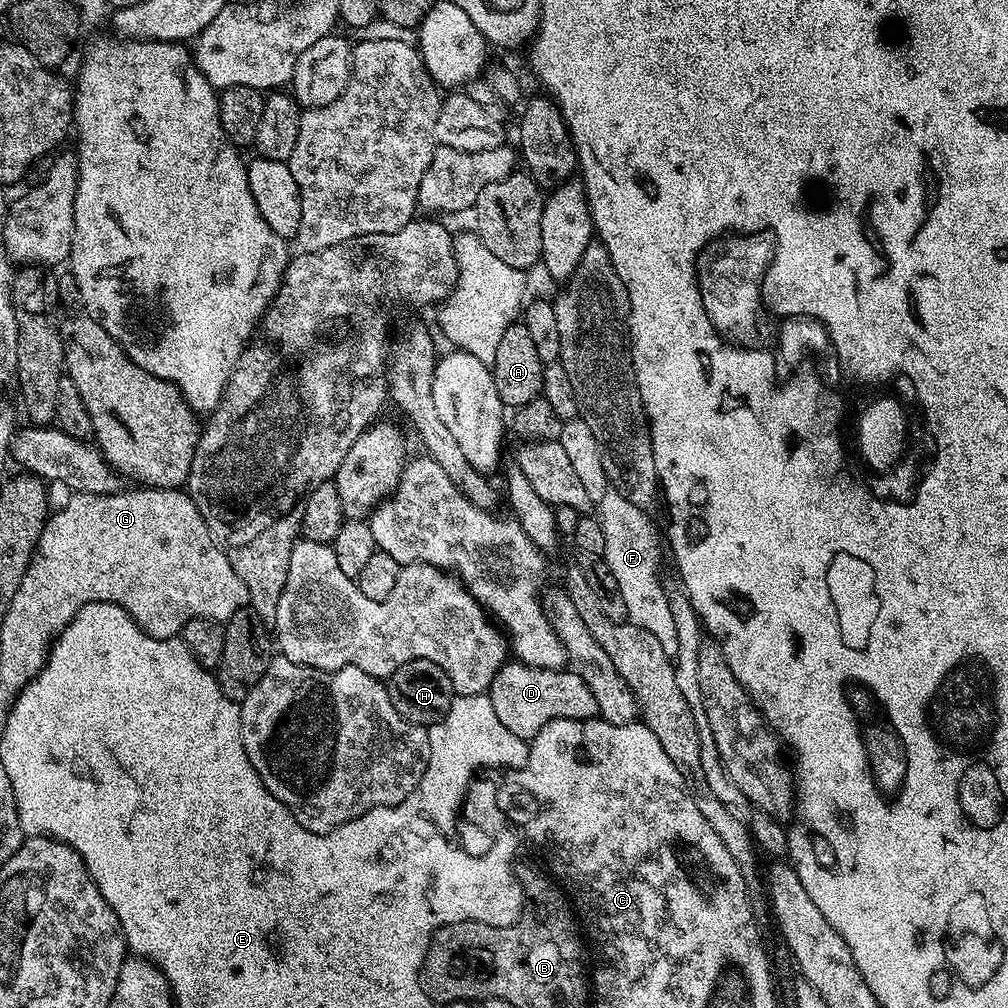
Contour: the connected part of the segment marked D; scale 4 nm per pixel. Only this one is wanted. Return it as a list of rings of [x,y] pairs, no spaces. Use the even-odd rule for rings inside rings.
[[[506,662],[494,674],[492,685],[487,693],[490,702],[494,702],[494,714],[518,738],[531,741],[533,736],[546,726],[546,722],[558,718],[574,718],[575,720],[591,720],[597,715],[594,694],[590,694],[590,686],[578,678],[570,670],[558,668],[532,668],[529,664]]]

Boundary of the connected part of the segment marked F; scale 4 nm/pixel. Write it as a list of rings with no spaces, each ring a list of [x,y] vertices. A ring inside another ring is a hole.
[[[609,490],[598,501],[598,519],[602,535],[606,537],[606,550],[603,558],[622,590],[622,602],[626,602],[627,621],[644,630],[650,630],[668,656],[675,657],[678,638],[674,630],[674,614],[670,614],[670,602],[660,580],[660,548],[656,545],[656,532],[652,529],[649,513],[639,508],[619,490]],[[600,508],[600,512],[599,512]]]

